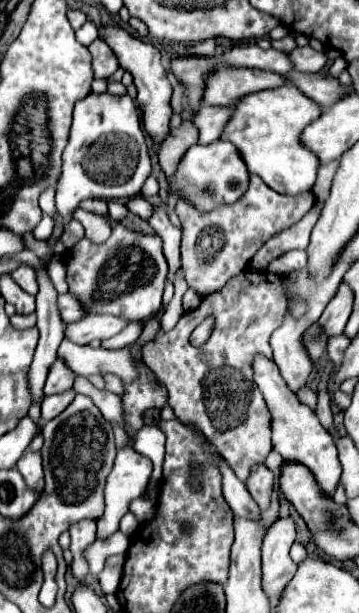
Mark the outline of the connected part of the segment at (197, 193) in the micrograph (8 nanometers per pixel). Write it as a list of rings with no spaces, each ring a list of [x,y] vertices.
[[[216,140],[214,144],[202,146],[194,144],[186,150],[182,160],[178,162],[176,172],[168,180],[168,192],[178,190],[178,198],[190,202],[198,212],[212,212],[218,206],[234,204],[240,200],[250,184],[250,174],[246,170],[246,164],[234,144]]]

